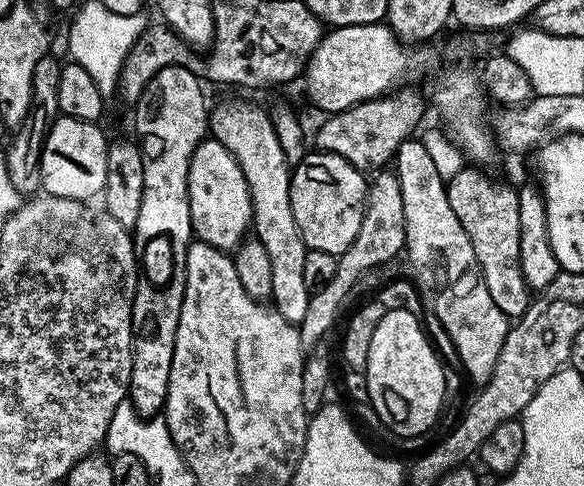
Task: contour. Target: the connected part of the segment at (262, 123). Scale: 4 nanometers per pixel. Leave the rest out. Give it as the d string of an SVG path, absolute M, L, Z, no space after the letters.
M222 102L209 111L208 130L217 142L232 152L236 164L240 164L240 172L244 172L254 213L252 234L264 244L272 263L272 305L284 320L300 323L312 293L308 284L304 284L307 248L300 236L300 228L296 228L296 216L292 216L292 166L284 156L284 148L280 148L280 140L276 140L276 128L272 128L269 113L250 102Z

